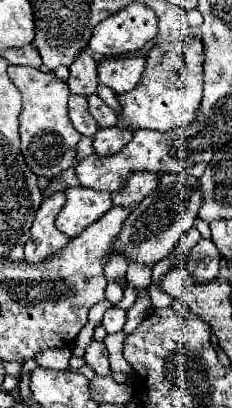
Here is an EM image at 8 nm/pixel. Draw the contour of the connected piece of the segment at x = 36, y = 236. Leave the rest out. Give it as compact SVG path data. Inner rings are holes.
M55 192L53 196L43 198L43 204L37 210L35 222L31 226L31 238L25 244L27 262L35 264L37 260L51 256L51 252L59 252L59 248L63 248L63 244L67 244L69 236L65 236L63 232L59 232L55 228L55 218L63 206L65 206L63 192Z

